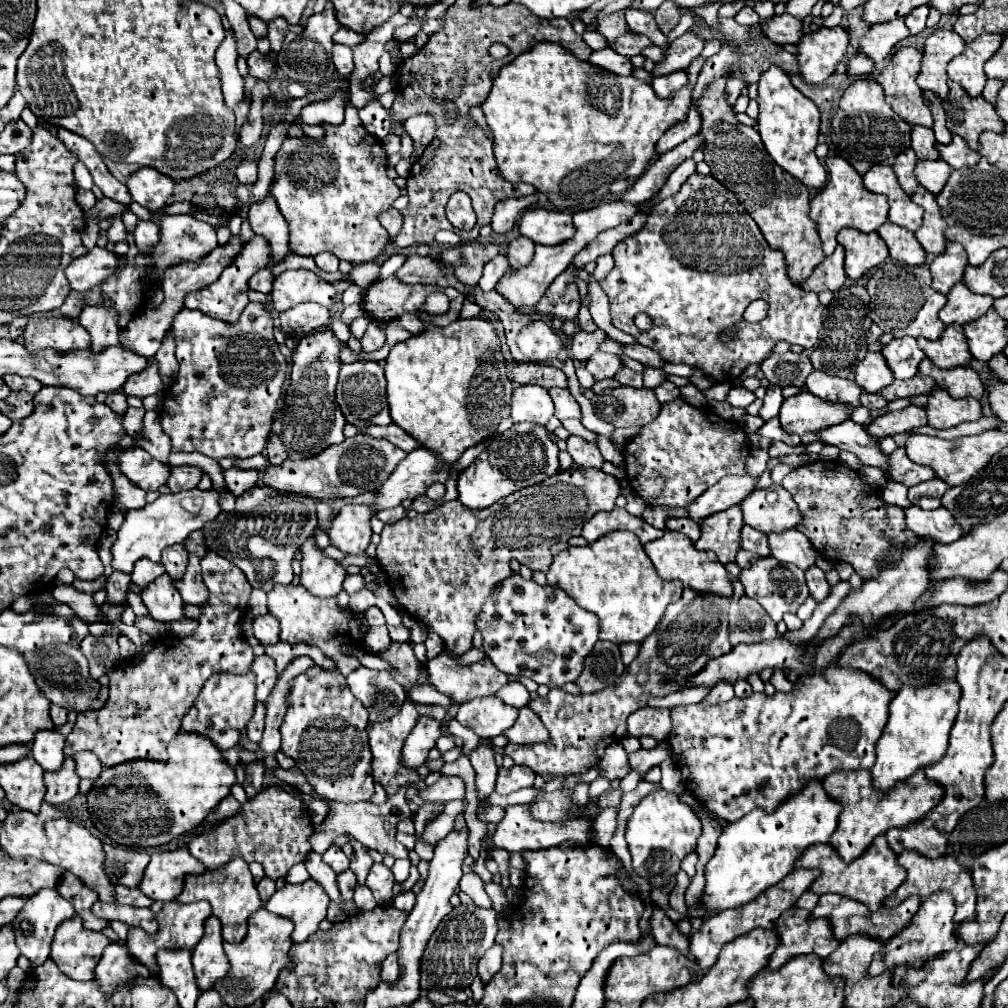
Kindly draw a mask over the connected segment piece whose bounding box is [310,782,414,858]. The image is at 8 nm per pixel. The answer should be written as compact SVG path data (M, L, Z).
M409 782L402 785L402 788L400 788L396 794L388 796L386 804L382 804L382 806L376 806L376 804L372 804L372 802L358 802L358 804L328 802L328 804L330 804L330 814L328 814L328 818L324 820L322 828L316 830L316 834L312 836L312 840L310 840L312 850L318 852L318 854L324 854L324 852L328 850L328 846L332 844L334 838L338 838L338 836L342 836L342 834L350 834L352 838L360 840L364 846L368 846L368 848L380 852L382 856L390 854L390 856L394 856L394 858L408 858L408 850L406 850L400 842L396 842L394 836L396 836L396 824L404 818L412 818L412 816L414 816L414 812L410 810L410 806L408 806L408 802L406 802L406 798L404 798L406 790L408 790L411 785Z

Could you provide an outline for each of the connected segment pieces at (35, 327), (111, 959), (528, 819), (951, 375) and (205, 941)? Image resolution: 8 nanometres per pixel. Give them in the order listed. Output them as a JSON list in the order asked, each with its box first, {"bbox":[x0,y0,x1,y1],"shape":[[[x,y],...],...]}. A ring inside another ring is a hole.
[{"bbox":[24,314,90,352],"shape":[[[50,314],[32,316],[24,330],[24,346],[28,352],[52,348],[56,352],[72,352],[90,348],[88,332],[70,318],[54,318]]]},{"bbox":[96,944,150,996],"shape":[[[110,944],[96,966],[96,982],[104,996],[110,996],[122,982],[134,982],[144,974],[150,972],[138,962],[134,962],[126,946],[120,944]]]},{"bbox":[492,804,592,852],"shape":[[[528,804],[508,806],[504,820],[496,826],[496,832],[492,836],[492,846],[504,848],[508,852],[522,852],[522,850],[560,846],[564,842],[588,842],[592,839],[591,826],[591,822],[583,818],[572,819],[562,825],[554,824],[554,822],[536,822],[536,818],[532,818]]]},{"bbox":[920,358,984,398],"shape":[[[924,358],[920,362],[920,374],[930,376],[936,380],[938,388],[946,390],[952,394],[952,398],[982,398],[984,396],[984,384],[980,376],[970,368],[970,366],[960,366],[960,368],[950,368],[950,370],[940,370],[932,364],[932,360]]]},{"bbox":[192,916,230,992],"shape":[[[210,916],[206,920],[204,936],[192,952],[192,964],[194,964],[194,974],[196,974],[200,992],[212,990],[216,980],[220,980],[228,974],[230,964],[228,964],[228,958],[222,948],[220,920],[216,920],[216,916]]]}]

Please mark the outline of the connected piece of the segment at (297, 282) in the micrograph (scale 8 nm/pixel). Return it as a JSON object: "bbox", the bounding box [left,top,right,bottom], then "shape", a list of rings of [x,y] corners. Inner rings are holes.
{"bbox":[272,270,336,312],"shape":[[[286,270],[274,280],[272,302],[278,312],[302,302],[332,306],[336,302],[336,290],[312,270]]]}

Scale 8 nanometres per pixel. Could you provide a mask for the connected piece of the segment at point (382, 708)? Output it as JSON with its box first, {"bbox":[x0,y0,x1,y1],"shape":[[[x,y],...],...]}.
{"bbox":[348,668,408,722],"shape":[[[358,668],[348,674],[348,686],[354,696],[366,706],[370,714],[370,722],[384,722],[400,712],[402,704],[408,696],[404,696],[404,688],[388,676],[388,672]]]}

